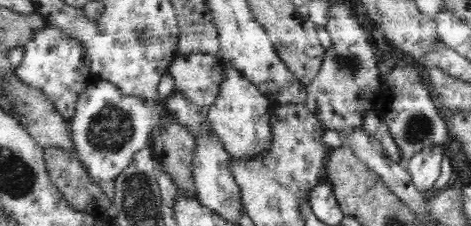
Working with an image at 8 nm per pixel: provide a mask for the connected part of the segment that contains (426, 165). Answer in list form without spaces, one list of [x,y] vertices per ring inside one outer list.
[[[430,147],[416,153],[406,165],[407,172],[418,191],[429,194],[438,175],[440,175],[440,163],[444,157],[444,147]]]

